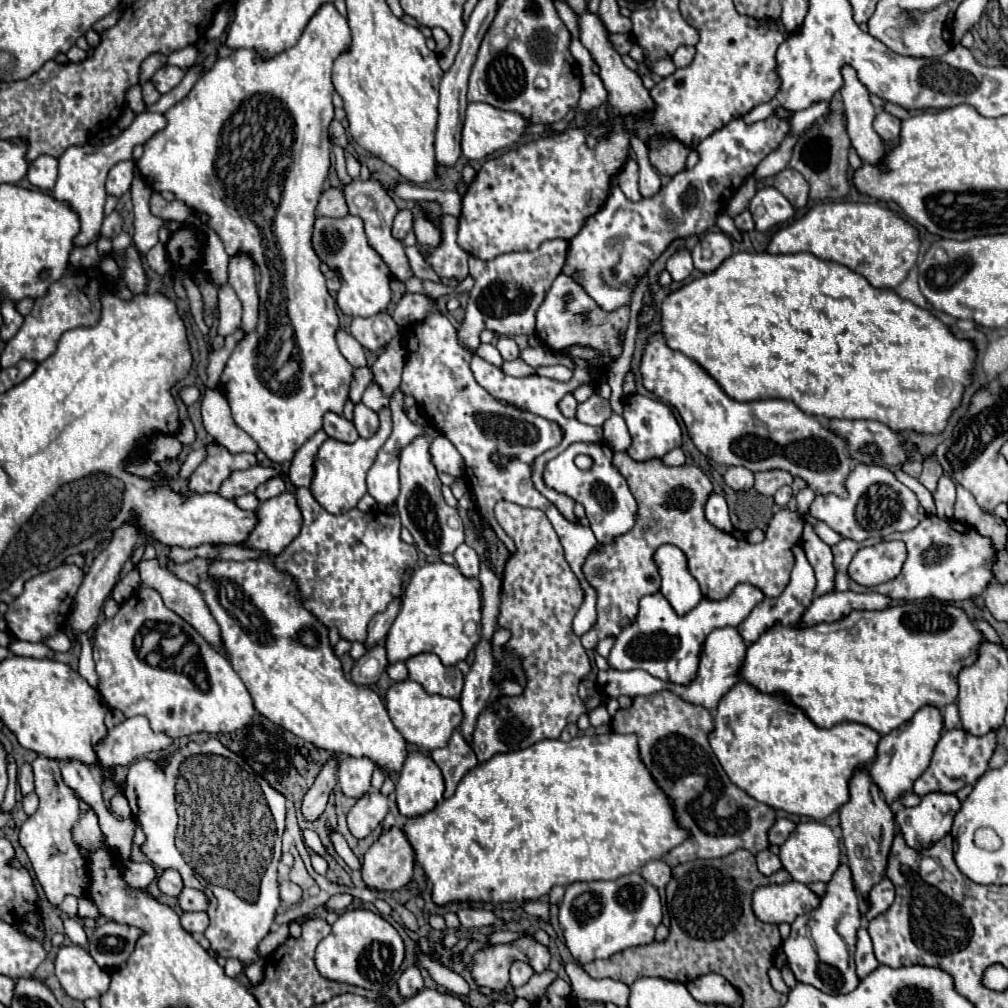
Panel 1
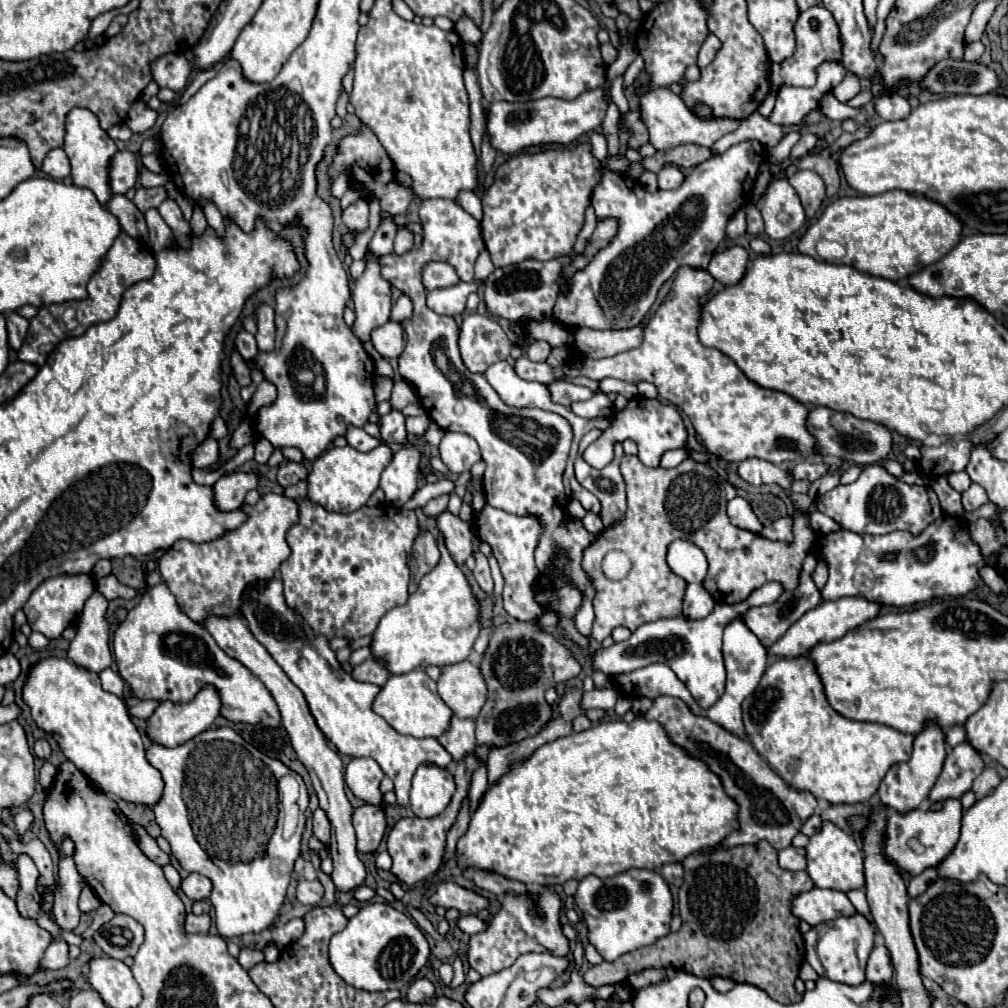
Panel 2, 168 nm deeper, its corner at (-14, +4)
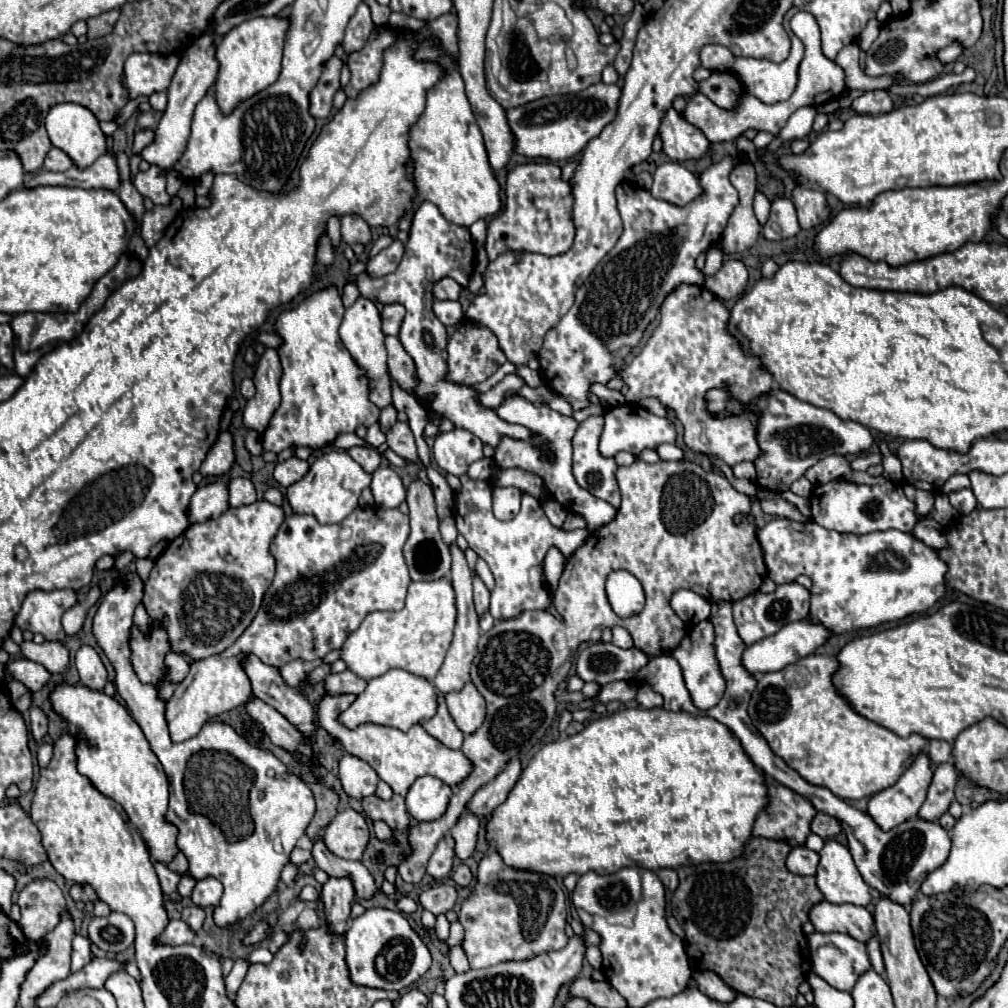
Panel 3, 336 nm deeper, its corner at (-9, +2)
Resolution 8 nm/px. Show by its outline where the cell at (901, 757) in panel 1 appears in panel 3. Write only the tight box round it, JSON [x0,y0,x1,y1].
[866,753,932,831]

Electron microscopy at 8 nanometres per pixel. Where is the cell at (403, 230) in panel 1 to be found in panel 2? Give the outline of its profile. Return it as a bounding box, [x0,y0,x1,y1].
[395,227,413,255]

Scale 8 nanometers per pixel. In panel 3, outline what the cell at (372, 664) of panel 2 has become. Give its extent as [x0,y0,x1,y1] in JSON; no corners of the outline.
[324,669,366,695]

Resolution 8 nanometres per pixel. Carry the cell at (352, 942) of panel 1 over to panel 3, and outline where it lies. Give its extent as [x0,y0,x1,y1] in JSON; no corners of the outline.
[346,907,430,991]

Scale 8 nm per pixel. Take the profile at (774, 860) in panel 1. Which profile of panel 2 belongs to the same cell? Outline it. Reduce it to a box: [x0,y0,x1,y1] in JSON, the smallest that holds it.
[779,847,807,871]

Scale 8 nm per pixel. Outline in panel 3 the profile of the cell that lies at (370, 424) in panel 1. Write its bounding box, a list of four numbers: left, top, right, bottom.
[386,421,420,463]

